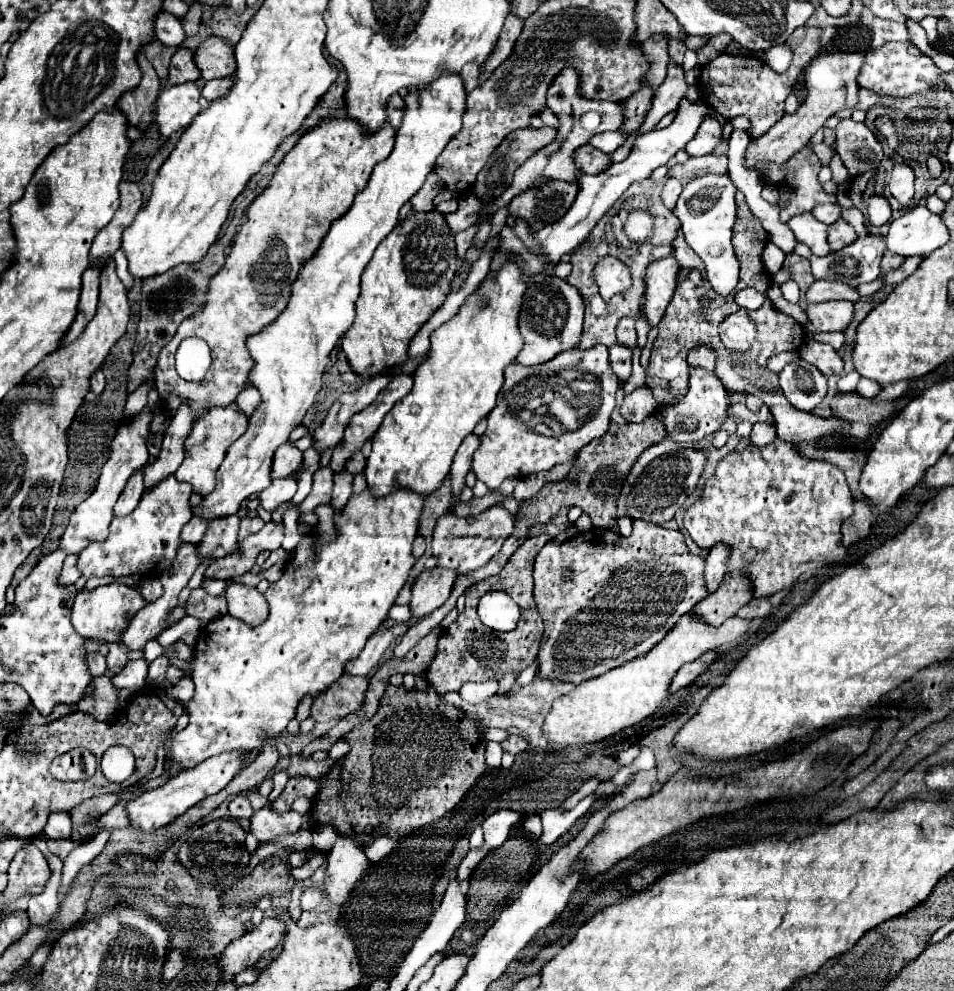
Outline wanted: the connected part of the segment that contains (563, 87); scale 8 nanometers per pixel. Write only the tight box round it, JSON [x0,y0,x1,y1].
[491,69,623,213]

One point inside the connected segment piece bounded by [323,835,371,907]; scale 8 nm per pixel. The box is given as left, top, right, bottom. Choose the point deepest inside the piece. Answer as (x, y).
(346, 863)

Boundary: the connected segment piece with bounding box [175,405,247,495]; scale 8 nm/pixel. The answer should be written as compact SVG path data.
M237 405L211 409L211 413L207 413L207 417L201 417L199 421L195 421L195 425L185 441L185 459L183 459L181 467L175 471L175 477L179 481L189 483L193 487L193 493L197 493L197 495L211 493L213 483L215 483L215 473L217 473L219 465L223 463L227 449L245 431L247 431L247 417L245 417L245 413L239 411Z

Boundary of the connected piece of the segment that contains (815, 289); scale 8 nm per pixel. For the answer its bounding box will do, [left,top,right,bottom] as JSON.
[807,281,861,303]

